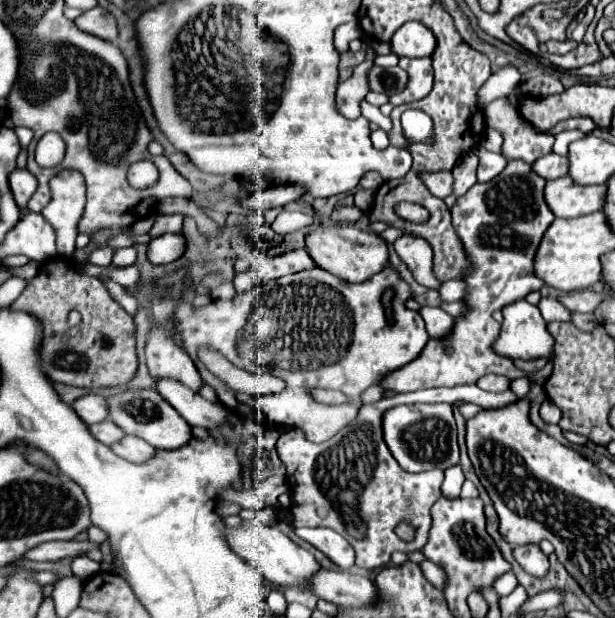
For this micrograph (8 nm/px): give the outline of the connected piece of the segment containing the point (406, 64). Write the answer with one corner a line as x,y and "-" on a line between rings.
400,57
400,67
408,71
410,81
408,87
390,97
392,105
402,105
402,103
412,103
424,99
434,85
434,69
432,69
432,59
422,57
422,59
410,59
410,57

